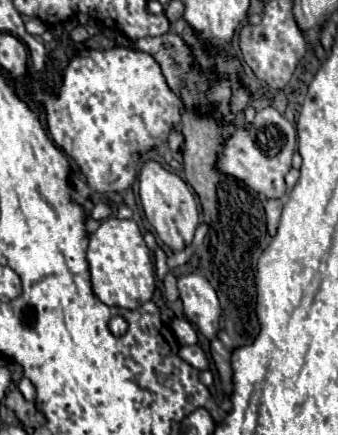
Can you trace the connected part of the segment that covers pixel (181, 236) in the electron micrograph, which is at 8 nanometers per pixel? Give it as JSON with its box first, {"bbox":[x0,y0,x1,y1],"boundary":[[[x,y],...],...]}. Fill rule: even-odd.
{"bbox":[140,161,200,249],"boundary":[[[146,161],[140,169],[140,199],[146,213],[146,219],[156,229],[156,235],[170,247],[170,249],[184,249],[194,237],[194,231],[200,223],[198,205],[194,207],[194,195],[190,193],[188,185],[174,175],[172,171],[164,169],[158,161]]]}

